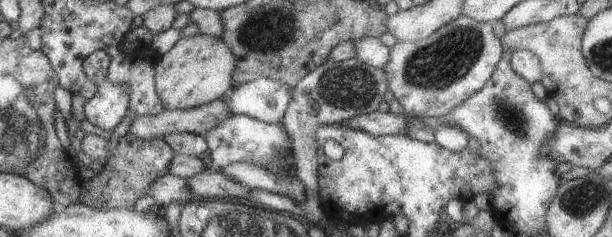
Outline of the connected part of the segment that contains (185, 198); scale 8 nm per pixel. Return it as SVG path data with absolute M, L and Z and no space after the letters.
M169 173L154 178L149 184L147 194L155 200L156 206L166 206L169 202L184 204L195 198L187 188L185 179Z

